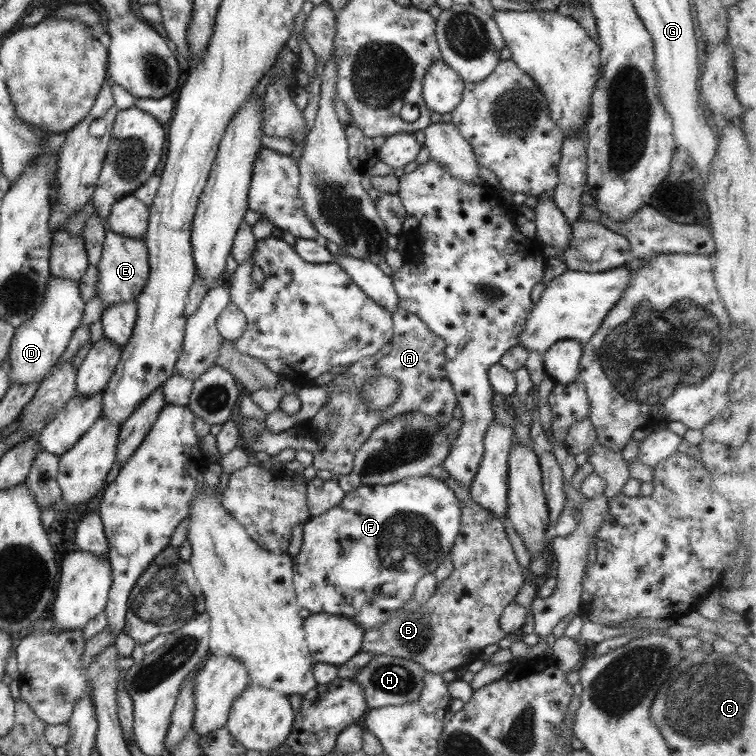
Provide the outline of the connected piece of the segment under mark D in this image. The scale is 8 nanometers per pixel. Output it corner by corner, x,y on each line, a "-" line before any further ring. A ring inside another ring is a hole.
50,277
40,307
31,318
15,328
9,347
9,385
39,383
63,355
73,331
78,327
85,302
79,296
76,282

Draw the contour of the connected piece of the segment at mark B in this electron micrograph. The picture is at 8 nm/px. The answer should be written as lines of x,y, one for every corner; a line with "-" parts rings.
468,500
460,504
461,518
457,538
448,554
452,562
452,573
440,584
436,585
433,596
425,604
419,606
412,598
375,629
365,631
360,650
373,655
389,655
395,658
416,662
426,672
441,674
454,671
461,665
469,665
481,659
481,651
489,644
496,644
508,634
499,628
501,611
511,602
524,583
523,571
513,555
511,544
505,537
503,522
495,518
488,510

